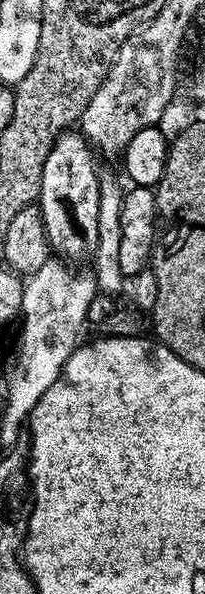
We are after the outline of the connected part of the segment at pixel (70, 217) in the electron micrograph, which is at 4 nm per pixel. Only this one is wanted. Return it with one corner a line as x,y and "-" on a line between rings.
75,130
62,131
43,166
37,207
43,216
50,249
66,259
90,255
98,242
101,186
93,157
94,151
83,134

